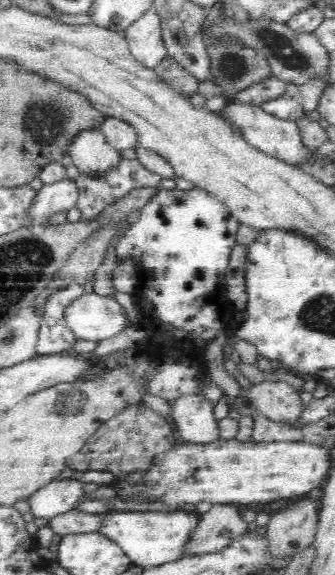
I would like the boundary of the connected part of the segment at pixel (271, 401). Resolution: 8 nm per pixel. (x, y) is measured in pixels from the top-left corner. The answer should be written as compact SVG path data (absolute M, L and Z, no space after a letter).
M263 381L246 390L257 411L273 421L293 422L304 411L299 392L284 381Z

